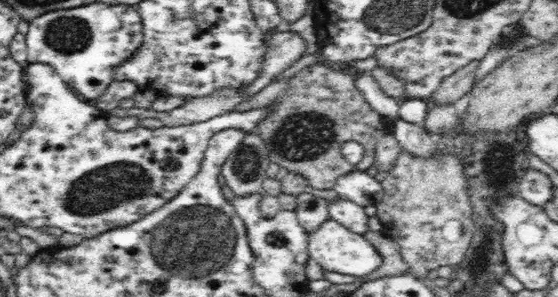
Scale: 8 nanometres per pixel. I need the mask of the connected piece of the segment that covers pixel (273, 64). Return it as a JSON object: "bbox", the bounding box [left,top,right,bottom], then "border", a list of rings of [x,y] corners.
{"bbox":[243,31,306,99],"border":[[[279,31],[268,35],[266,55],[260,75],[243,91],[243,99],[252,98],[275,77],[298,61],[306,49],[306,41],[294,31]]]}

